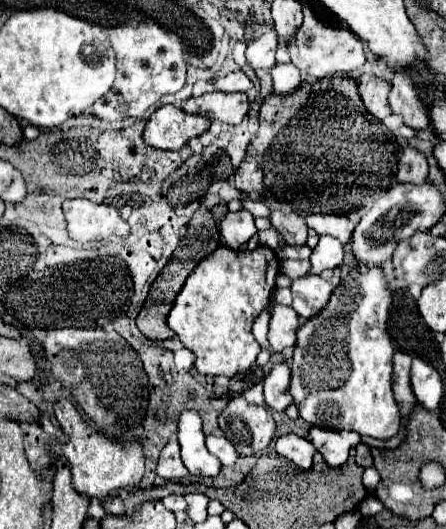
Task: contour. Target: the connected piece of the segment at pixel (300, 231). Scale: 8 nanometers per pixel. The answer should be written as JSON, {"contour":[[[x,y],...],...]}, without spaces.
{"contour":[[[271,212],[271,224],[279,232],[285,244],[305,244],[307,242],[307,224],[295,212]]]}

